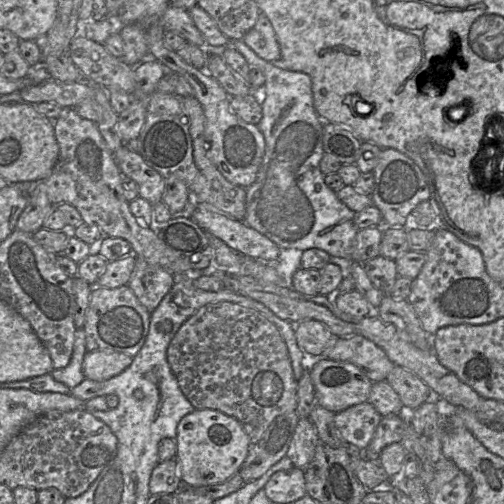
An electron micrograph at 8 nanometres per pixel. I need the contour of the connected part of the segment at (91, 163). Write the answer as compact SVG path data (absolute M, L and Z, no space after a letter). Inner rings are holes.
M64 108L54 122L55 137L59 144L59 156L51 174L43 181L47 186L50 202L71 204L81 214L82 221L96 224L107 237L122 238L132 246L132 255L166 269L167 248L157 236L154 226L149 227L131 212L123 195L123 175L108 148L98 125L82 118L74 108Z

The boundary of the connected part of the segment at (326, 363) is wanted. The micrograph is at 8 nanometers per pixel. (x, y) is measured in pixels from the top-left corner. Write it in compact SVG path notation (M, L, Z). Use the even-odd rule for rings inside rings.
M322 358L310 370L316 402L334 414L368 401L372 382L350 363Z

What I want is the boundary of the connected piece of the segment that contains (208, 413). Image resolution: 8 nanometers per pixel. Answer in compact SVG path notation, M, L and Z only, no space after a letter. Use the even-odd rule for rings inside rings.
M213 409L194 410L177 425L176 460L182 487L215 485L229 480L244 463L250 441L238 420Z

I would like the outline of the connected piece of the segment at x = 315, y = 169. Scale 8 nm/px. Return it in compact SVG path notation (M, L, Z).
M230 40L229 46L234 47L249 66L259 68L265 76L260 98L262 118L258 124L265 140L265 154L255 181L246 188L246 211L243 222L265 235L280 249L295 248L305 251L318 248L327 252L332 260L353 262L353 244L359 229L354 224L355 212L341 202L336 192L325 184L325 175L320 170L320 161L325 153L324 121L314 107L310 77L302 72L275 67L271 62L259 57L243 40Z

